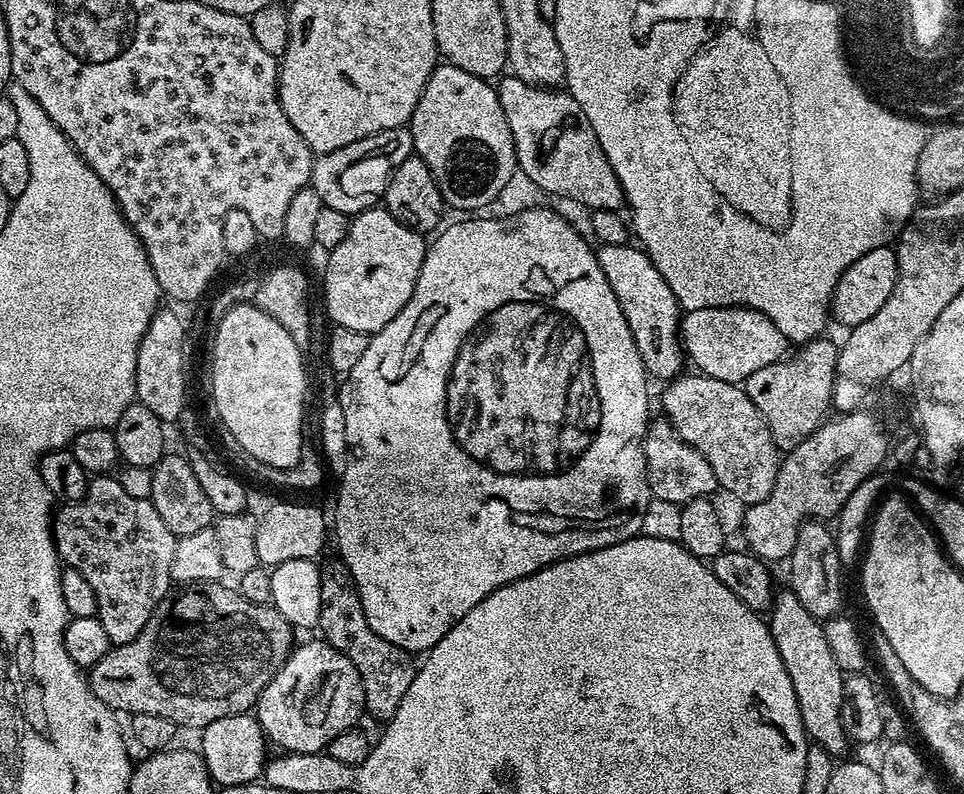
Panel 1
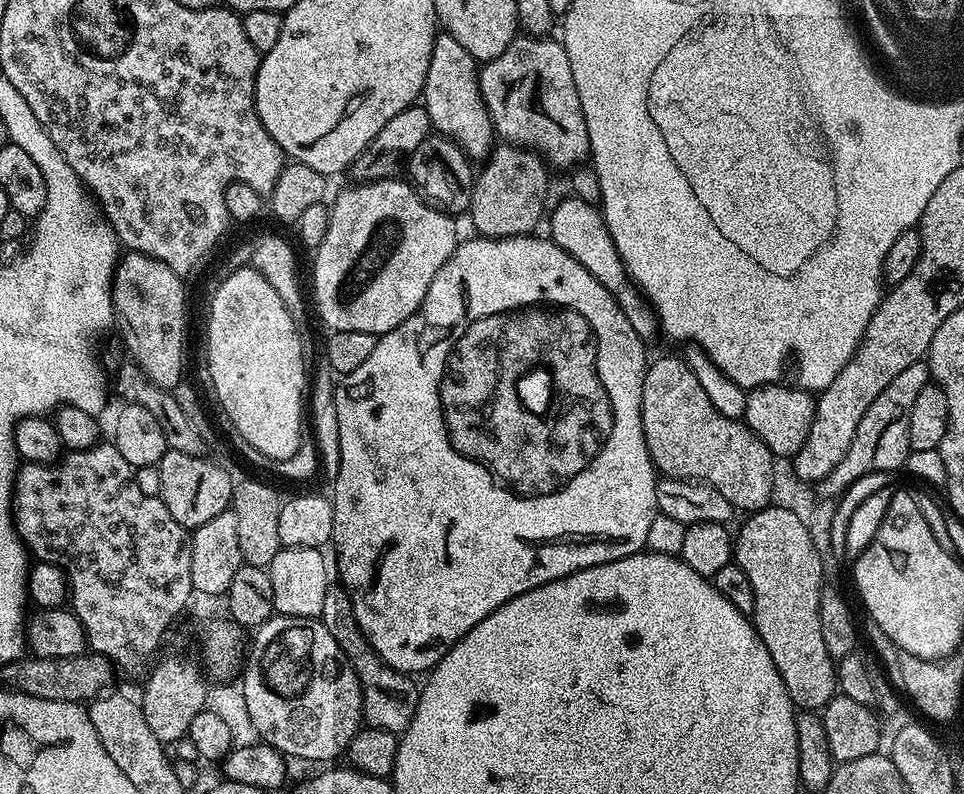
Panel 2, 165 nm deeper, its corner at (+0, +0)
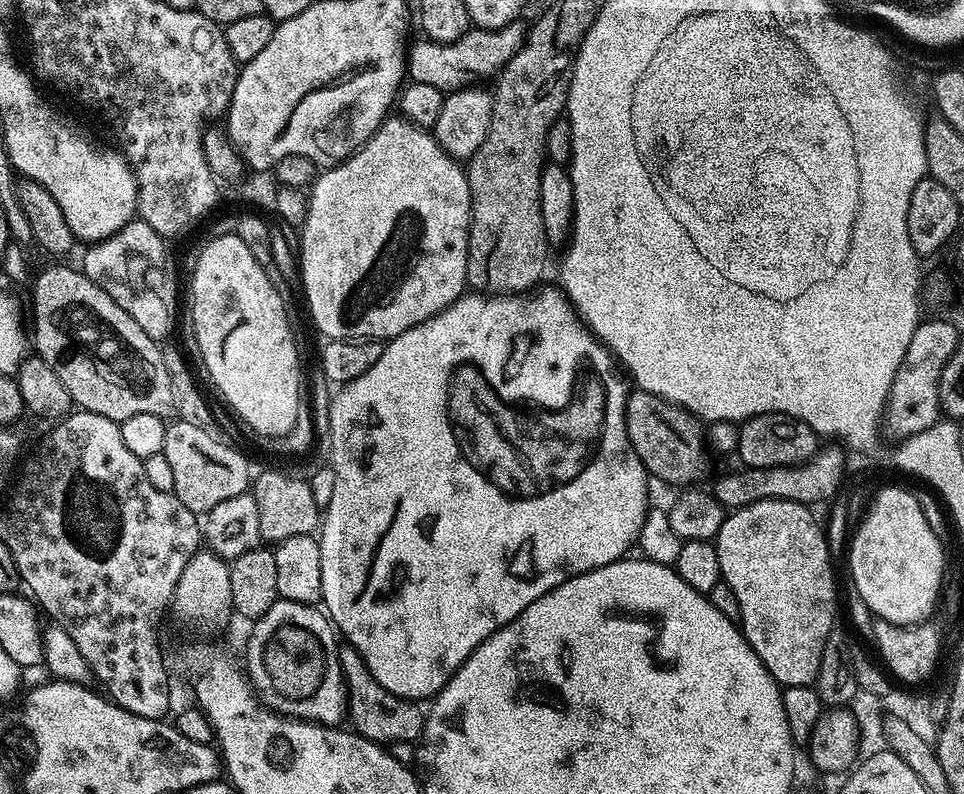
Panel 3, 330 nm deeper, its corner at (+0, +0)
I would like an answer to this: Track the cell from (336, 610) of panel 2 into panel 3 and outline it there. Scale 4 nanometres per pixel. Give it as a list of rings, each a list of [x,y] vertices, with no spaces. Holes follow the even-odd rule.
[[[344,642],[339,645],[339,649],[344,682],[348,686],[347,715],[350,720],[352,716],[351,727],[361,736],[365,736],[367,740],[377,742],[419,741],[424,731],[425,709],[417,701],[407,700],[382,687],[374,678],[374,674],[370,674],[370,670],[357,648]]]

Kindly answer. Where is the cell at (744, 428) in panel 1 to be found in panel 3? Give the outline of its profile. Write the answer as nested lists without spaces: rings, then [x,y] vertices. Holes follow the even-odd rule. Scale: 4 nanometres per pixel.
[[[636,390],[628,397],[624,417],[630,442],[649,477],[657,476],[664,484],[684,484],[680,486],[695,485],[695,480],[703,478],[708,468],[708,456],[704,453],[706,432],[700,429],[701,421],[692,412],[654,393]]]

